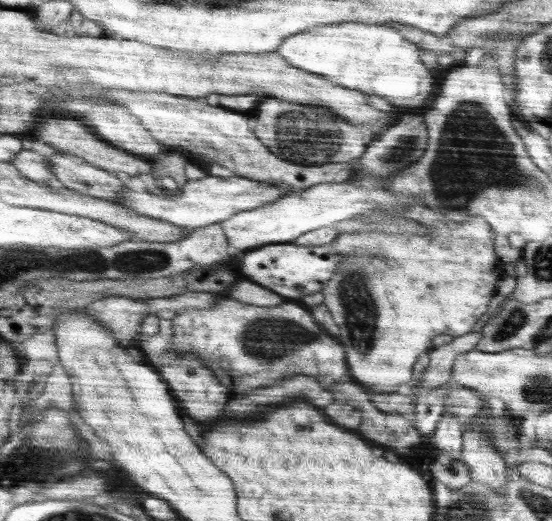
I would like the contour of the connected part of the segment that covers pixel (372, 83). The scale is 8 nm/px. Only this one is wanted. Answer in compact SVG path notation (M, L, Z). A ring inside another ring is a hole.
M343 22L293 34L281 41L276 51L291 66L311 74L321 74L333 84L387 98L398 109L421 108L431 104L433 90L437 88L431 69L423 68L419 59L420 50L417 43L403 37L395 27ZM421 90L425 90L425 94L421 94Z

